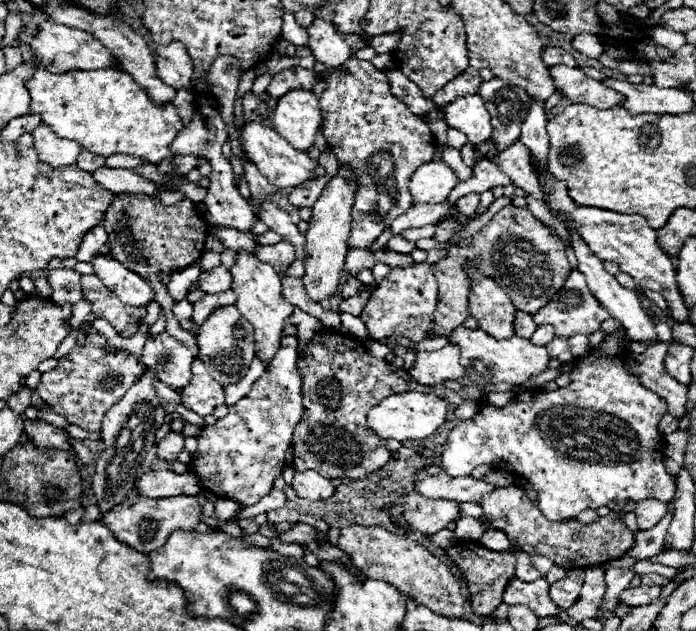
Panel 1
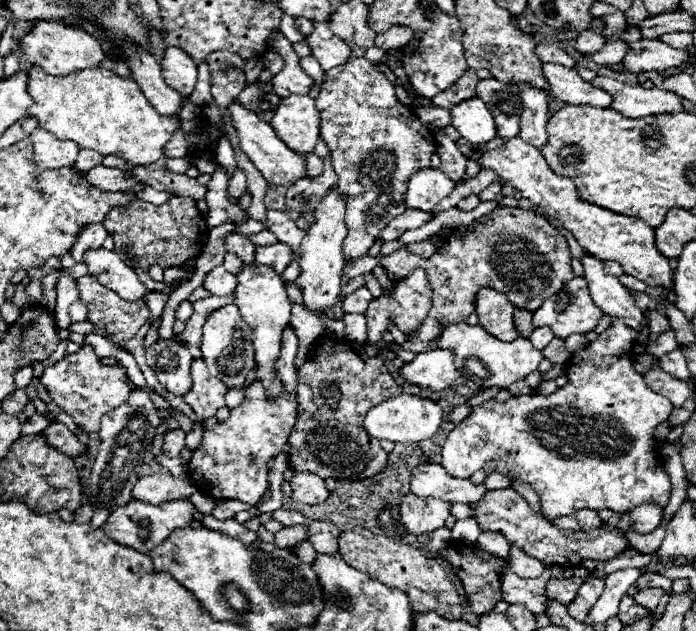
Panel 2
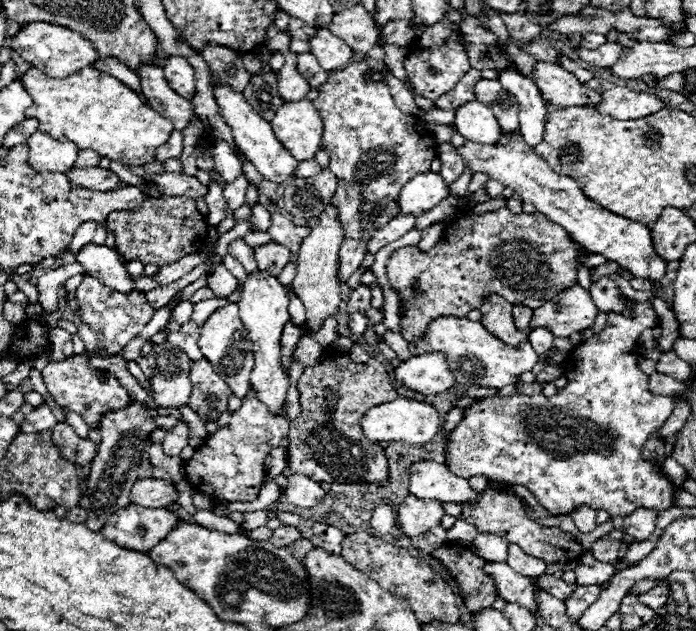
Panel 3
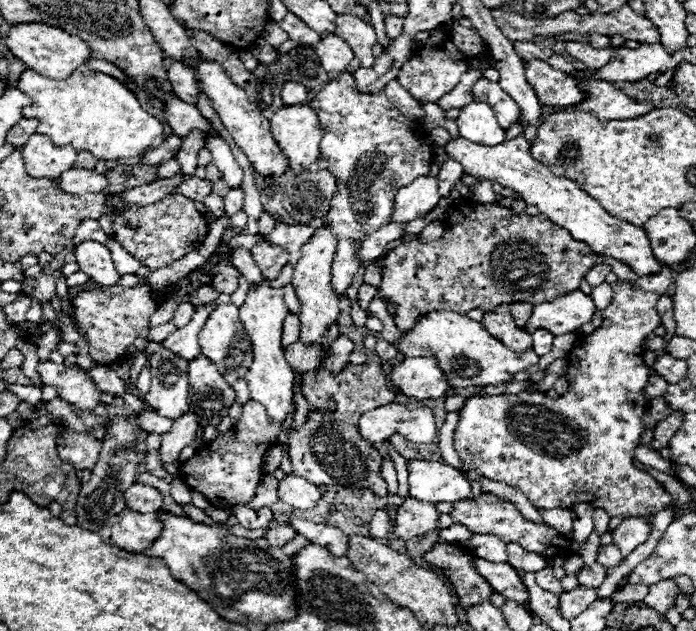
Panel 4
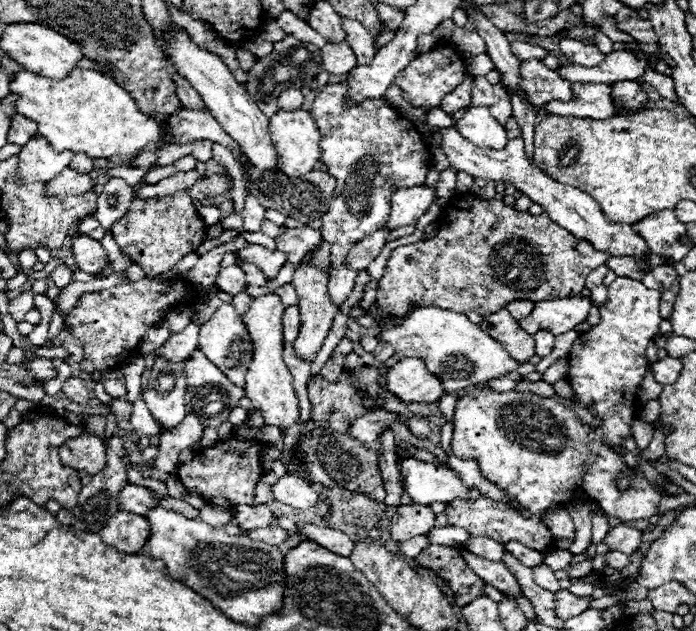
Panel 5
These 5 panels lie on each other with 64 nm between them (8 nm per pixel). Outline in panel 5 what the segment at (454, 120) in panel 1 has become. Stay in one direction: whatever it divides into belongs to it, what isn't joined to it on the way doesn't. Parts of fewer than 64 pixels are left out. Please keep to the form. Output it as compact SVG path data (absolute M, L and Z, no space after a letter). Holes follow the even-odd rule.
M468 106L466 114L456 122L460 134L478 144L480 148L500 150L506 146L506 130L504 126L490 114L486 106Z

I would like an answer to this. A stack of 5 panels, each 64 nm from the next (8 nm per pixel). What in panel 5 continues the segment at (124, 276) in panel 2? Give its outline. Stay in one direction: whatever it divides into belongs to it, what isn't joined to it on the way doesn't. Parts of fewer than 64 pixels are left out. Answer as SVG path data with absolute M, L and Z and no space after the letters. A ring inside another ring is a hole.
M80 232L72 234L72 256L74 256L78 268L88 274L98 274L100 266L108 260L100 242L86 234L80 234Z

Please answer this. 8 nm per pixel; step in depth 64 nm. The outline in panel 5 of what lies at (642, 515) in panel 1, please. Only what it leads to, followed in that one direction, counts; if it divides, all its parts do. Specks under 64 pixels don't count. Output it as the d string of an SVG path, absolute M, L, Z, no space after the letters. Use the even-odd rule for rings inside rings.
M620 524L616 528L610 528L610 532L604 536L604 542L608 544L608 550L632 554L634 548L638 548L638 544L640 544L640 536L642 536L640 530Z

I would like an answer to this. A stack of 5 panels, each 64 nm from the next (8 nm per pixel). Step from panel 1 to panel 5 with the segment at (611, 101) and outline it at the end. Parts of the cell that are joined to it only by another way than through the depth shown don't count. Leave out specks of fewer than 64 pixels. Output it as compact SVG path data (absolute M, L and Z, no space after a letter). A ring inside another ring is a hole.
M526 60L520 68L520 86L534 106L548 104L550 100L568 102L572 98L570 82L562 80L554 70L546 68L540 60Z

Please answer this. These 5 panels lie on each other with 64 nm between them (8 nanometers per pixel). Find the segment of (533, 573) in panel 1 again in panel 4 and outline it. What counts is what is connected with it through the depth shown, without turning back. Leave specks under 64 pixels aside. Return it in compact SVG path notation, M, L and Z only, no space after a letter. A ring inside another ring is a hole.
M510 542L506 546L506 552L508 552L508 562L518 568L518 570L526 570L526 572L538 572L542 568L546 568L546 560L542 560L542 556L534 554L534 552L526 552L520 544L514 544Z

